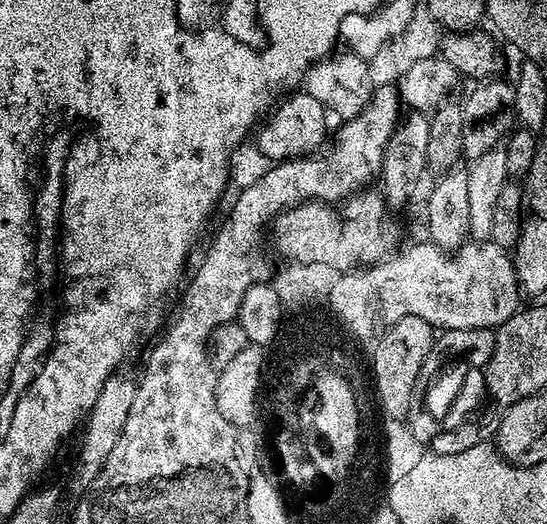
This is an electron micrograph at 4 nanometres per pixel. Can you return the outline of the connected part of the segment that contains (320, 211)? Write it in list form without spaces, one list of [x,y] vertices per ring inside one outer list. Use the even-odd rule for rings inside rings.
[[[365,188],[339,204],[300,202],[272,219],[272,246],[283,261],[330,264],[330,268],[349,271],[381,262],[397,249],[400,234],[387,214],[383,193]]]

